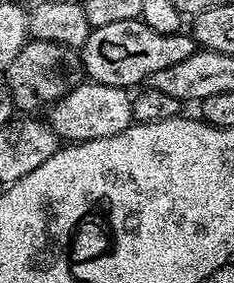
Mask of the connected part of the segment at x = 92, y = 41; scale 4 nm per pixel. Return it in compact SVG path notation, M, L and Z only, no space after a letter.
M123 19L123 23L107 23L107 27L93 29L79 52L81 68L90 82L128 90L129 85L148 82L155 71L163 71L163 67L171 67L171 63L183 63L183 59L196 53L198 48L188 32L159 35L159 31L151 31L151 27L139 19Z

